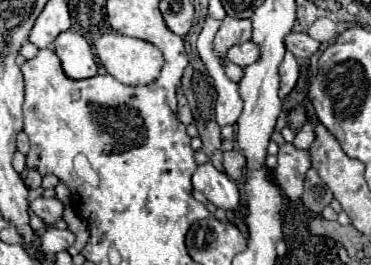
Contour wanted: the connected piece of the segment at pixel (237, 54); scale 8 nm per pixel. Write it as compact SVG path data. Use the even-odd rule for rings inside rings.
M247 41L247 43L241 43L241 45L231 47L227 59L229 59L231 63L239 65L241 69L245 69L245 67L249 67L253 61L257 61L259 55L261 55L261 53L259 53L257 45L255 45L253 41Z

